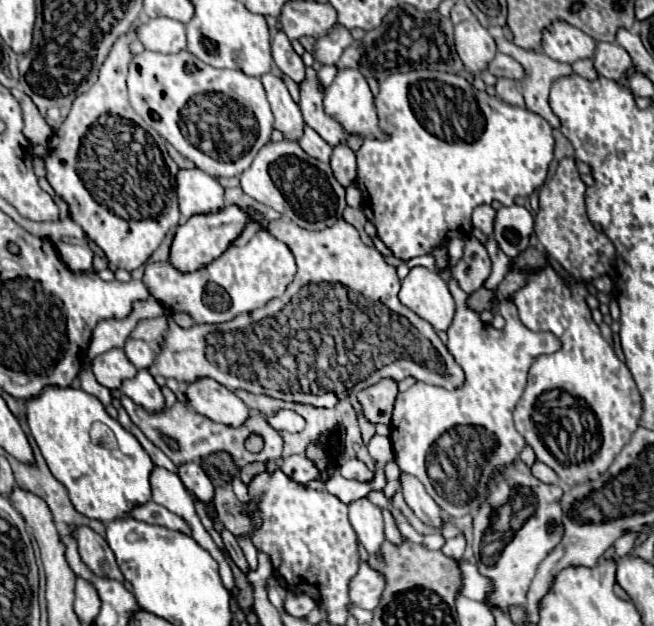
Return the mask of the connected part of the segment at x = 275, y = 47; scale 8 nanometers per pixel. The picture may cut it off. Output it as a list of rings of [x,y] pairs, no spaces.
[[[278,31],[272,37],[272,57],[284,75],[294,79],[296,83],[300,83],[304,79],[302,57],[292,49],[292,43],[290,43],[290,39],[286,39],[284,31]]]

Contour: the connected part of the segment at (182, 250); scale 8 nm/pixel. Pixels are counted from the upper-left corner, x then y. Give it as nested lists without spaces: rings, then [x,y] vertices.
[[[226,205],[226,207],[222,207],[222,211],[214,211],[210,215],[192,215],[188,221],[178,225],[178,229],[176,229],[176,237],[174,237],[172,249],[170,249],[172,265],[184,273],[196,271],[196,269],[208,265],[210,261],[218,259],[232,245],[234,239],[238,239],[242,235],[248,221],[250,221],[250,215],[240,205]]]

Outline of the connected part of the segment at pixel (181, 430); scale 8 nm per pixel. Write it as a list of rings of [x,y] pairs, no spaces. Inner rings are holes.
[[[124,395],[122,407],[130,415],[130,419],[140,427],[140,431],[160,451],[164,451],[174,461],[174,465],[200,461],[202,457],[216,453],[216,451],[228,451],[236,465],[246,465],[246,463],[252,463],[252,461],[268,461],[268,459],[280,459],[282,457],[282,443],[284,441],[282,441],[280,433],[274,427],[270,427],[270,423],[266,421],[266,417],[262,413],[256,413],[256,411],[250,413],[250,419],[246,419],[246,425],[260,425],[260,435],[264,437],[264,449],[260,453],[250,453],[244,447],[246,437],[254,431],[244,431],[244,429],[238,429],[238,427],[226,427],[224,423],[214,423],[212,419],[206,419],[204,415],[198,415],[196,411],[192,411],[186,403],[176,401],[172,407],[166,407],[160,413],[150,413],[144,407],[138,407],[132,399],[126,399],[126,395]]]

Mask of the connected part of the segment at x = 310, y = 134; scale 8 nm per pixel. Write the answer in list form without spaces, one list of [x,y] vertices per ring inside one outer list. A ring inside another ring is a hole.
[[[304,125],[304,133],[302,133],[302,139],[298,139],[298,143],[300,143],[300,147],[302,147],[310,157],[328,163],[330,153],[332,153],[332,147],[330,147],[312,127]]]

